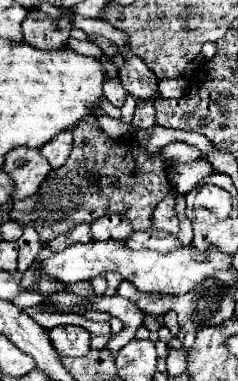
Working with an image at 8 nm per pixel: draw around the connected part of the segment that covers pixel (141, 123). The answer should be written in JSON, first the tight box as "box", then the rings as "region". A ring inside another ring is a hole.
{"box":[134,100,154,128],"region":[[[142,100],[134,112],[134,128],[152,128],[154,126],[154,104],[152,100]]]}

